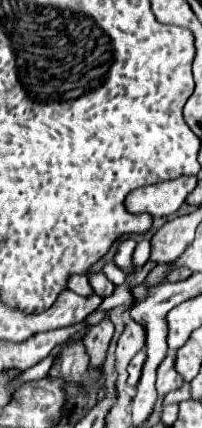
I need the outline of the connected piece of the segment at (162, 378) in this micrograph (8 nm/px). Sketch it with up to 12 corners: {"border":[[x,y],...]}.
{"border":[[169,351],[157,369],[159,395],[183,383],[175,371],[175,353]]}

